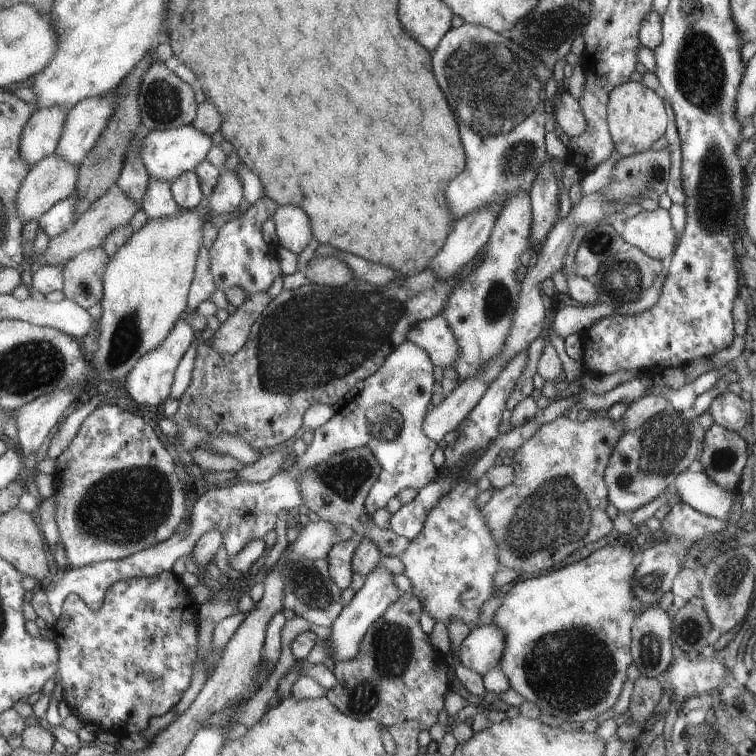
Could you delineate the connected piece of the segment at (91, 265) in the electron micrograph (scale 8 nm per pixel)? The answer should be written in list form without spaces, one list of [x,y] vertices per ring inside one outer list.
[[[101,247],[89,249],[66,262],[63,268],[64,297],[88,309],[104,297],[104,275],[110,262]]]

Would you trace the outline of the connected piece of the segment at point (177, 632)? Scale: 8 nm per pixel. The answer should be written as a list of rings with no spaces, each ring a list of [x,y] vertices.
[[[165,571],[150,577],[137,577],[128,580],[120,580],[112,584],[106,592],[104,602],[98,610],[93,610],[84,603],[76,594],[70,594],[66,598],[61,616],[52,628],[54,632],[54,641],[58,650],[58,671],[60,674],[60,684],[63,687],[62,700],[66,701],[72,714],[83,717],[86,721],[99,727],[99,732],[117,733],[124,736],[137,733],[148,728],[150,720],[153,717],[165,715],[181,700],[182,694],[190,686],[192,678],[192,666],[198,662],[198,626],[200,618],[197,612],[197,605],[192,601],[188,588],[184,586],[181,578],[176,576],[173,571]]]

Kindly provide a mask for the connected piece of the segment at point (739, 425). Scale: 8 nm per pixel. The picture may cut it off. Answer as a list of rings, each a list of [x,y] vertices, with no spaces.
[[[732,392],[720,394],[709,407],[715,423],[732,431],[742,431],[750,421],[751,404]]]

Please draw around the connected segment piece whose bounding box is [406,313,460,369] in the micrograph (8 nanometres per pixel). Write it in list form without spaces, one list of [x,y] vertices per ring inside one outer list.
[[[442,313],[437,317],[418,322],[409,331],[406,341],[420,346],[433,360],[434,365],[442,369],[454,367],[460,353],[457,338]]]

